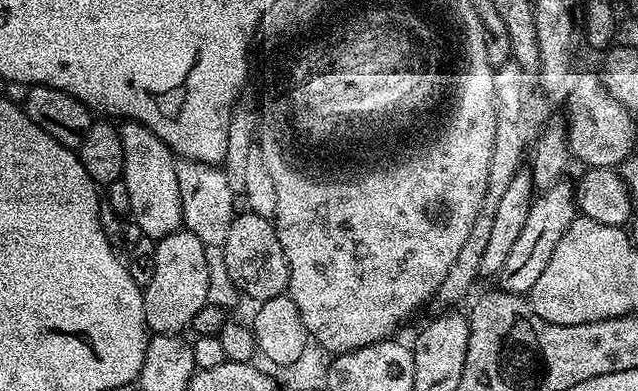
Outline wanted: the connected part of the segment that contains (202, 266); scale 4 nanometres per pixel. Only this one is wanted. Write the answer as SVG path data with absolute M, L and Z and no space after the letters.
M180 229L169 233L169 237L158 240L155 244L155 268L153 269L153 281L149 281L149 285L143 288L143 308L145 309L145 321L148 328L156 335L174 335L176 333L183 333L191 326L191 322L197 315L197 311L202 309L209 302L209 296L207 294L211 291L211 267L207 264L207 254L209 254L209 248L202 243L200 237L197 237L193 232L186 229Z

